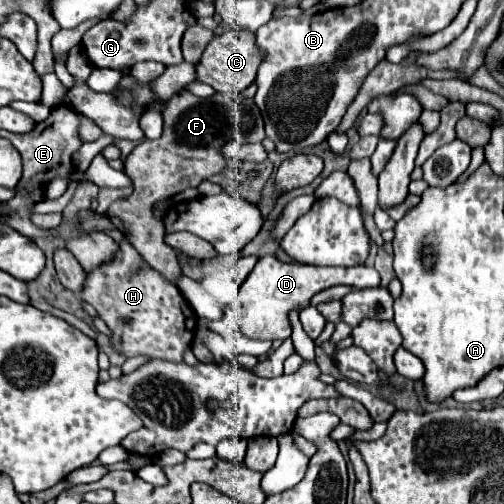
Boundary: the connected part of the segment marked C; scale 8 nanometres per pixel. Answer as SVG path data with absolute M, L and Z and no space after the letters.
M227 30L223 34L217 34L209 46L205 48L201 60L195 64L197 82L213 86L221 94L241 94L249 84L253 84L257 76L257 68L261 64L261 52L255 46L255 34L247 30Z

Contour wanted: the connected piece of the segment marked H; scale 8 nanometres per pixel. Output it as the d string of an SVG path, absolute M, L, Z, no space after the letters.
M121 240L119 254L109 262L87 272L85 286L81 290L81 300L91 304L101 320L113 332L111 340L117 352L127 358L137 354L147 354L149 358L181 362L183 350L191 346L193 330L197 326L197 316L187 304L177 286L163 280L157 270L149 270L147 262L139 258L137 250Z

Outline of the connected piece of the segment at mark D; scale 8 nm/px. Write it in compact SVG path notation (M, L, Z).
M265 256L257 260L253 272L249 274L247 282L243 284L237 296L239 304L243 306L241 330L249 338L257 338L257 340L285 340L291 336L291 324L287 320L289 310L297 306L305 306L313 298L313 294L337 284L347 284L355 288L373 288L379 286L379 282L381 282L379 272L371 266L323 268L323 266L283 262L277 256Z

